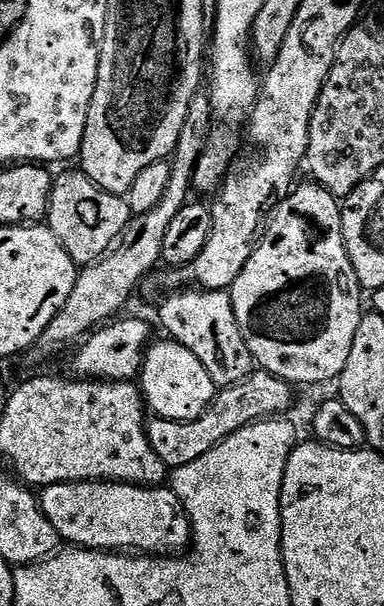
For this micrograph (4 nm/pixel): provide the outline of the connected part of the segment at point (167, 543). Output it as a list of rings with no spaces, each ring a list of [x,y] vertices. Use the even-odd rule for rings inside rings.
[[[66,482],[38,491],[43,515],[64,543],[85,550],[138,552],[143,556],[175,556],[191,545],[191,520],[175,491],[162,486],[137,486],[128,482]]]

